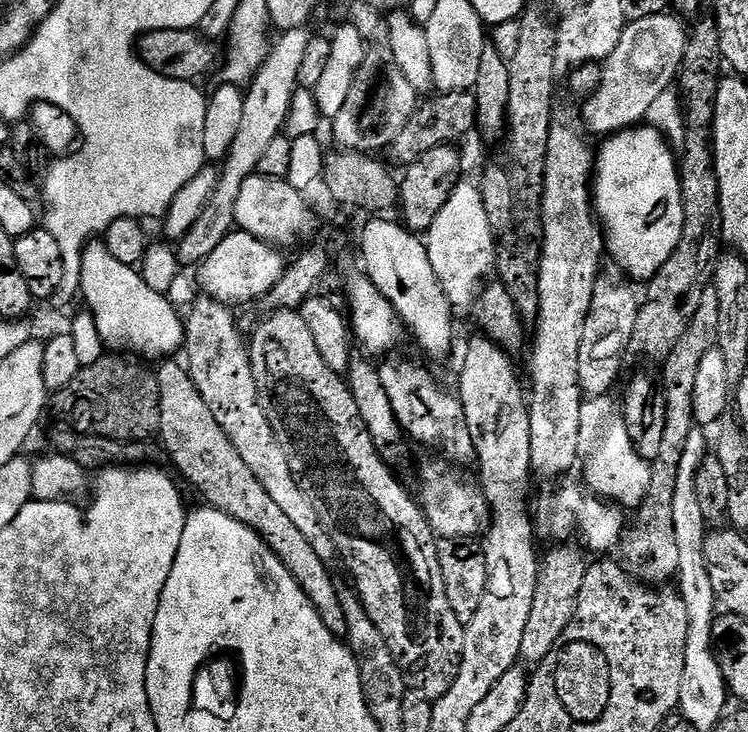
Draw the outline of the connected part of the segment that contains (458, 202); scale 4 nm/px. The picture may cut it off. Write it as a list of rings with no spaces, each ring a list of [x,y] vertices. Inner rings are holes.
[[[462,182],[454,194],[450,194],[446,206],[442,206],[438,218],[434,218],[427,230],[426,243],[430,266],[434,266],[434,278],[438,278],[453,313],[471,313],[480,300],[480,293],[489,279],[487,276],[493,275],[496,266],[496,239],[486,218],[482,194],[475,183]]]

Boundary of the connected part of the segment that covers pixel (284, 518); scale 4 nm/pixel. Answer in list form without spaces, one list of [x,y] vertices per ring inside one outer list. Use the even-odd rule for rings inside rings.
[[[172,358],[165,359],[155,369],[158,382],[158,394],[162,402],[162,422],[160,423],[159,443],[164,443],[172,464],[200,491],[200,496],[209,508],[225,512],[230,518],[242,522],[250,530],[257,532],[274,550],[276,557],[283,562],[286,570],[294,574],[298,586],[310,598],[314,610],[318,610],[318,618],[326,622],[326,630],[330,634],[347,637],[346,613],[342,610],[342,601],[338,598],[338,581],[332,577],[329,565],[306,542],[302,530],[294,526],[294,521],[281,510],[278,502],[266,494],[266,486],[254,478],[254,470],[242,462],[242,454],[234,450],[234,442],[226,438],[222,426],[218,426],[214,414],[210,414],[210,406],[202,402],[202,394],[198,394],[198,386],[194,386],[192,375],[183,363],[175,364]]]

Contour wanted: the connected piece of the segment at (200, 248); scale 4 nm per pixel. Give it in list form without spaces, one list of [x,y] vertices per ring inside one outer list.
[[[303,27],[283,33],[279,37],[281,40],[277,44],[275,41],[275,44],[268,53],[267,59],[264,60],[263,66],[256,71],[255,76],[252,77],[247,85],[244,98],[246,111],[242,114],[242,130],[238,130],[238,138],[234,138],[234,146],[230,146],[228,159],[223,165],[220,181],[216,183],[214,194],[210,198],[210,202],[202,210],[198,222],[194,222],[194,226],[190,226],[188,233],[178,241],[178,255],[181,265],[188,266],[188,264],[193,264],[193,266],[199,266],[203,264],[206,257],[214,254],[214,250],[218,250],[222,238],[226,238],[228,233],[233,231],[236,223],[235,206],[237,205],[238,194],[241,193],[242,184],[251,176],[257,175],[256,167],[259,160],[262,159],[262,153],[270,147],[270,142],[274,142],[276,136],[281,135],[285,131],[288,123],[288,112],[292,108],[292,99],[298,91],[296,83],[298,70],[302,67],[302,58],[306,58],[306,50],[313,38],[313,33],[308,31],[307,27]]]

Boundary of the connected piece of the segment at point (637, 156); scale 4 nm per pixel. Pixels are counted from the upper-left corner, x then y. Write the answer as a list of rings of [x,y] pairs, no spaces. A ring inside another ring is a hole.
[[[649,126],[626,128],[603,142],[594,169],[594,211],[602,225],[606,252],[633,281],[647,282],[682,238],[678,160],[663,133]]]

